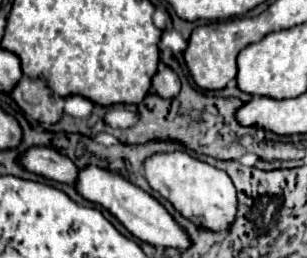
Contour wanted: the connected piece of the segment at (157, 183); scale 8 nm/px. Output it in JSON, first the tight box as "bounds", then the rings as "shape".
{"bounds":[145,152,237,230],"shape":[[[159,152],[145,160],[145,178],[153,190],[167,198],[185,218],[211,230],[229,228],[237,212],[237,192],[231,178],[187,152]]]}

